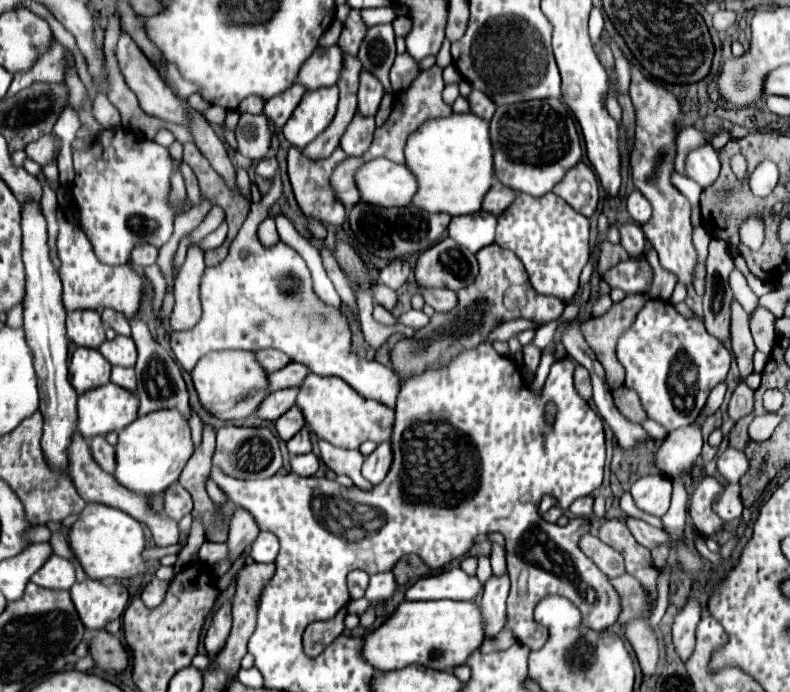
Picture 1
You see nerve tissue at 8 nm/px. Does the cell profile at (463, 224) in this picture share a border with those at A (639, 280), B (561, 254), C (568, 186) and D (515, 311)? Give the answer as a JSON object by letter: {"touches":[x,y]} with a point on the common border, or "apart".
{"A":"apart","B":{"touches":[495,229]},"C":"apart","D":{"touches":[484,247]}}

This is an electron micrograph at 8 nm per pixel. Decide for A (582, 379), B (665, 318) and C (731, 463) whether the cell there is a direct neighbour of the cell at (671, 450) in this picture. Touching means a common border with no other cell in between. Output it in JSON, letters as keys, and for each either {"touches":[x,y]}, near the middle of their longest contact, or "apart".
{"A":"apart","B":{"touches":[683,426]},"C":"apart"}

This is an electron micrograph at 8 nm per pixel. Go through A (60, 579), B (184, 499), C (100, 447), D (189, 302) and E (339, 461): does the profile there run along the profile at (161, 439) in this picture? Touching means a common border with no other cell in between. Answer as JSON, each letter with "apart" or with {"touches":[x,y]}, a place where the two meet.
{"A":"apart","B":{"touches":[169,486]},"C":{"touches":[114,459]},"D":"apart","E":"apart"}

